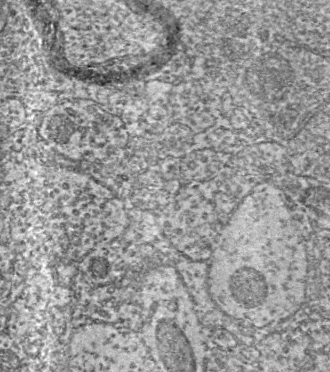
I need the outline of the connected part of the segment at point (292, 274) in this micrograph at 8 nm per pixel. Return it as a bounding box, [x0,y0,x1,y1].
[208,181,308,328]

